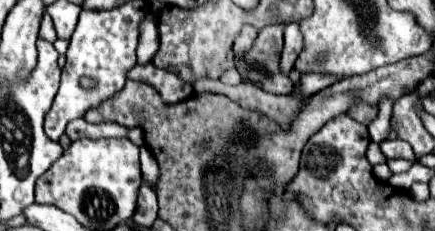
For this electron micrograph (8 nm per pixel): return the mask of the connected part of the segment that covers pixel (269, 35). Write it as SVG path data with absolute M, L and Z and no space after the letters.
M283 25L263 27L251 51L237 63L237 71L245 81L257 83L269 93L289 93L293 83L287 75L279 73L279 55L283 47Z

